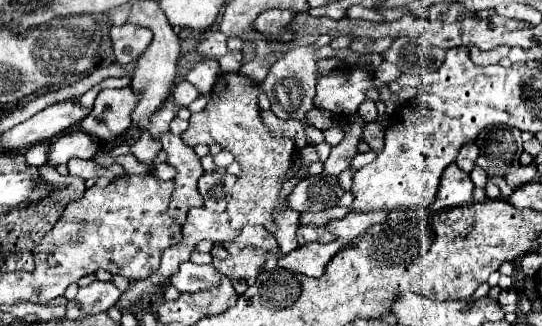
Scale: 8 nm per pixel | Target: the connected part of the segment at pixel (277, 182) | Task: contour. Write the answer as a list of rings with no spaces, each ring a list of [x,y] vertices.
[[[222,73],[210,93],[208,105],[204,111],[190,117],[188,129],[182,133],[182,141],[188,147],[196,145],[220,145],[230,151],[242,167],[242,177],[236,181],[234,193],[228,201],[226,213],[232,229],[242,229],[246,225],[260,225],[272,235],[276,233],[276,213],[284,211],[280,201],[280,191],[284,175],[294,163],[296,145],[288,137],[270,135],[268,127],[262,123],[260,105],[258,105],[260,85],[242,73]]]

